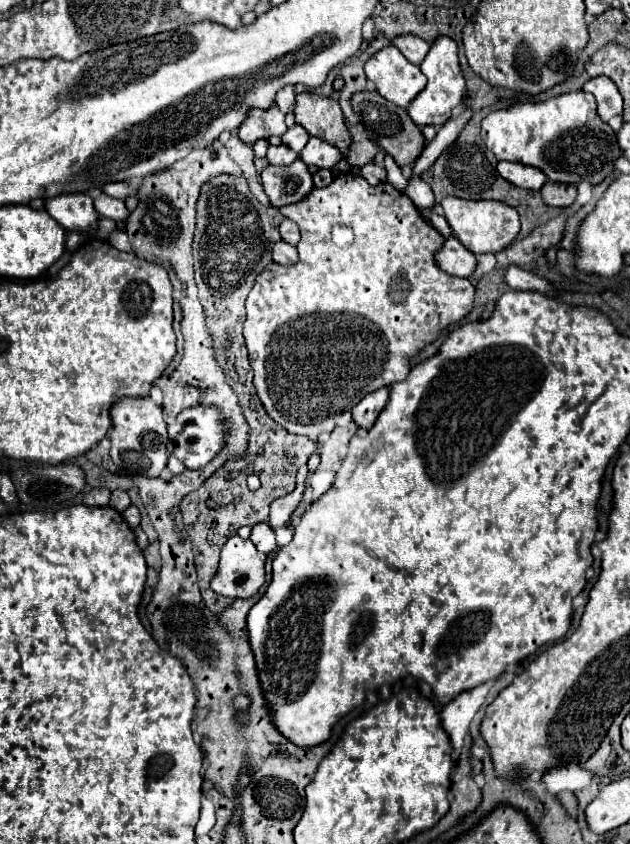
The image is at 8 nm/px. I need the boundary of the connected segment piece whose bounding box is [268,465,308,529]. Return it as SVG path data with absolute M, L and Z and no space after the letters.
M302 465L300 471L298 471L296 491L276 499L276 501L270 505L270 521L268 521L268 525L270 525L272 529L278 529L278 527L288 525L288 519L290 519L292 511L294 511L296 505L300 503L300 497L302 497L302 489L304 489L306 477L308 477L308 467Z

